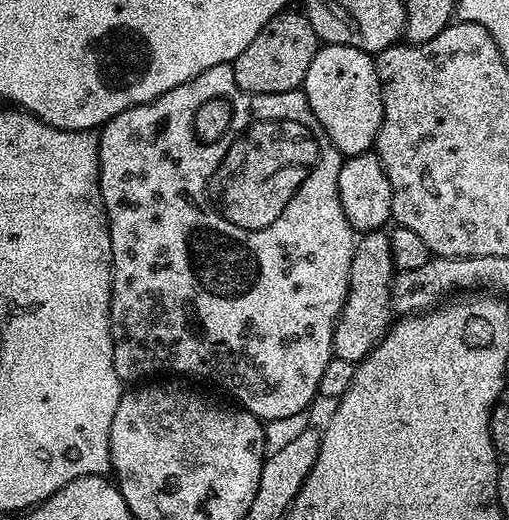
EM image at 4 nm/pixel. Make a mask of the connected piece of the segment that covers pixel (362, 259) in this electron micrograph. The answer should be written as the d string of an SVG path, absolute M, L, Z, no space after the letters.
M385 230L365 232L354 244L348 297L334 326L332 345L335 359L352 361L357 365L386 336L392 326L390 287L395 274L389 234Z

